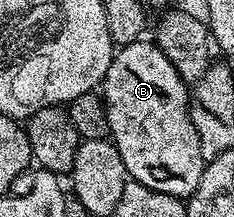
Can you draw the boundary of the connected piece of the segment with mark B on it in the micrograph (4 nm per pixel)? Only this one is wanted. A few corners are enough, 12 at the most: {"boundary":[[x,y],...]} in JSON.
{"boundary":[[141,38],[104,75],[131,179],[187,198],[206,163],[190,88]]}

